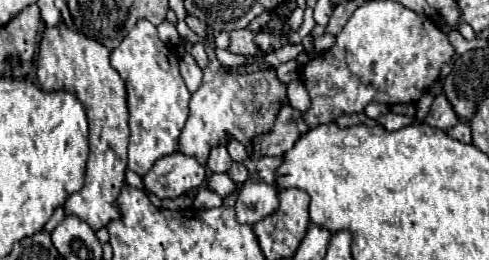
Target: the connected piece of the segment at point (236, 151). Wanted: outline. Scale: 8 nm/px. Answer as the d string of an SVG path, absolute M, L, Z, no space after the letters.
M229 135L229 143L227 143L227 149L229 149L229 155L235 159L235 161L245 161L247 159L247 151L241 143L237 143L237 139L233 139Z

